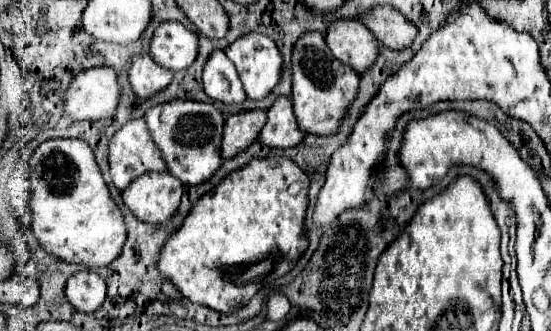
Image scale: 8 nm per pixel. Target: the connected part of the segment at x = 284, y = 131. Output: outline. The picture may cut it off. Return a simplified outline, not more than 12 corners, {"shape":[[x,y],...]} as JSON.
{"shape":[[279,96],[267,110],[259,142],[293,148],[305,138],[291,98]]}

